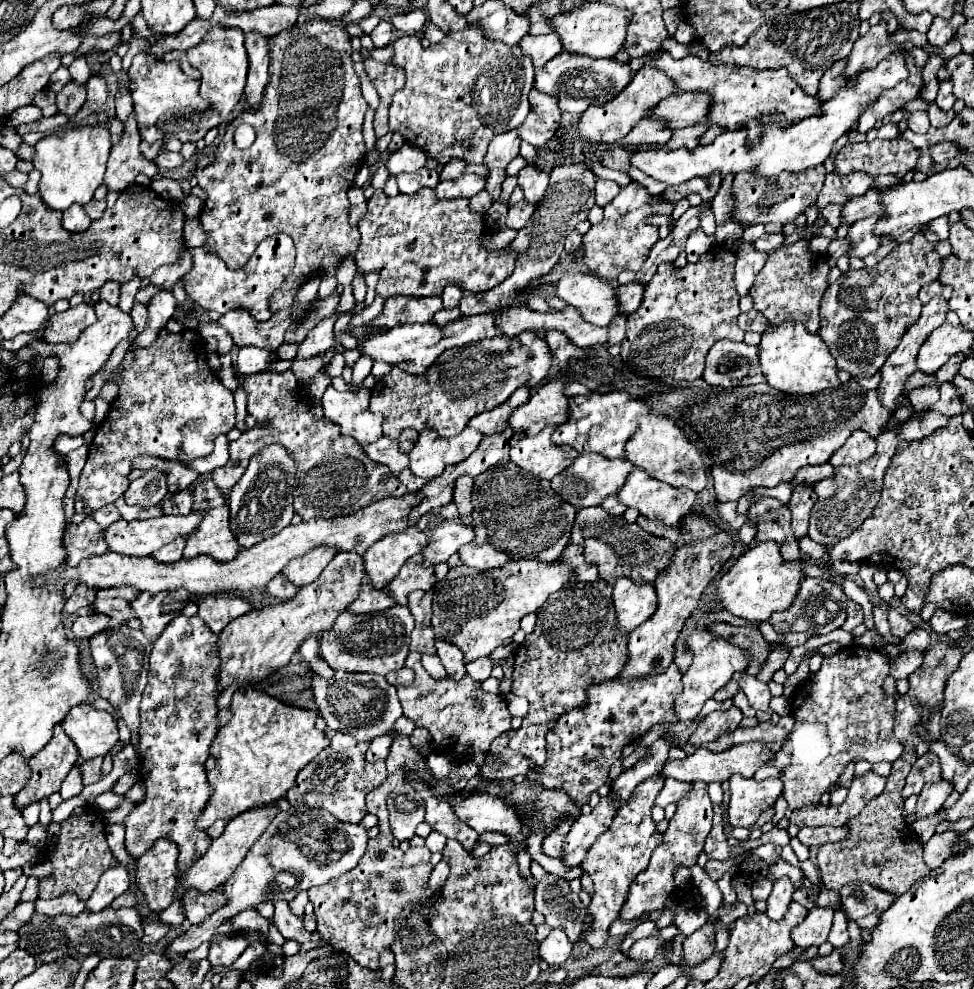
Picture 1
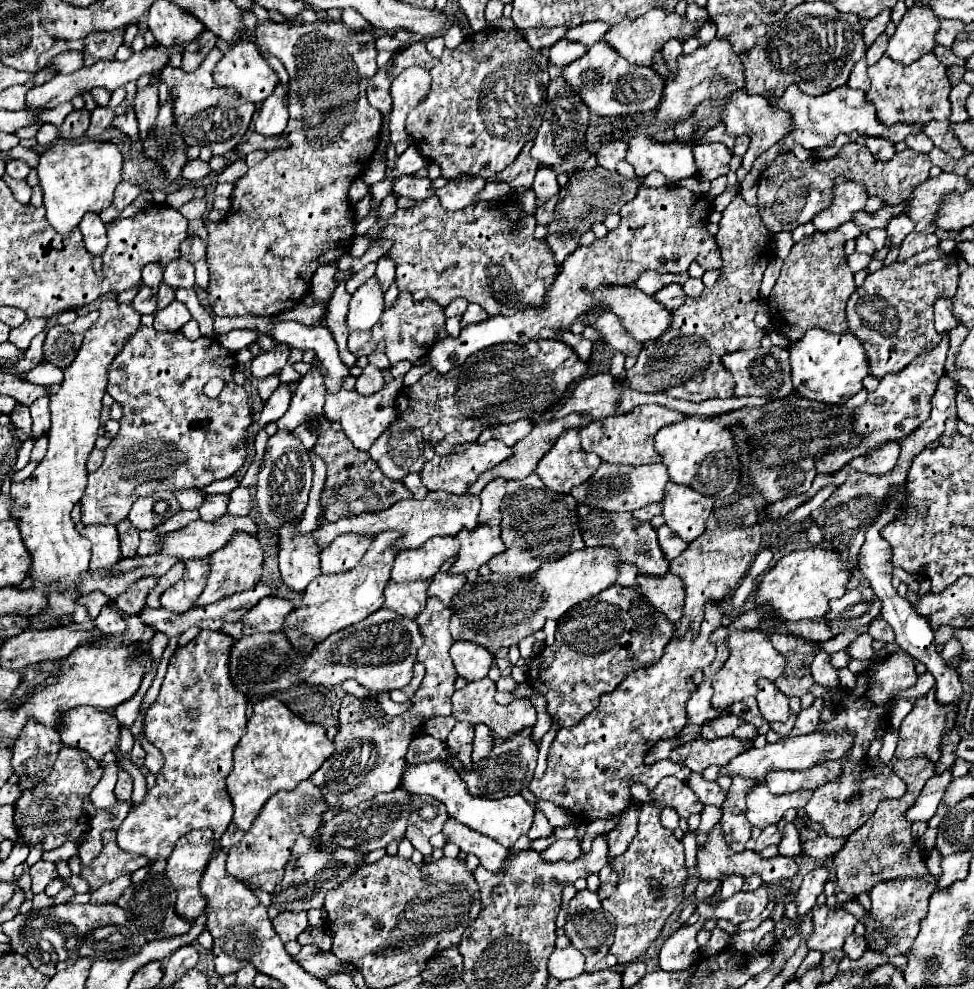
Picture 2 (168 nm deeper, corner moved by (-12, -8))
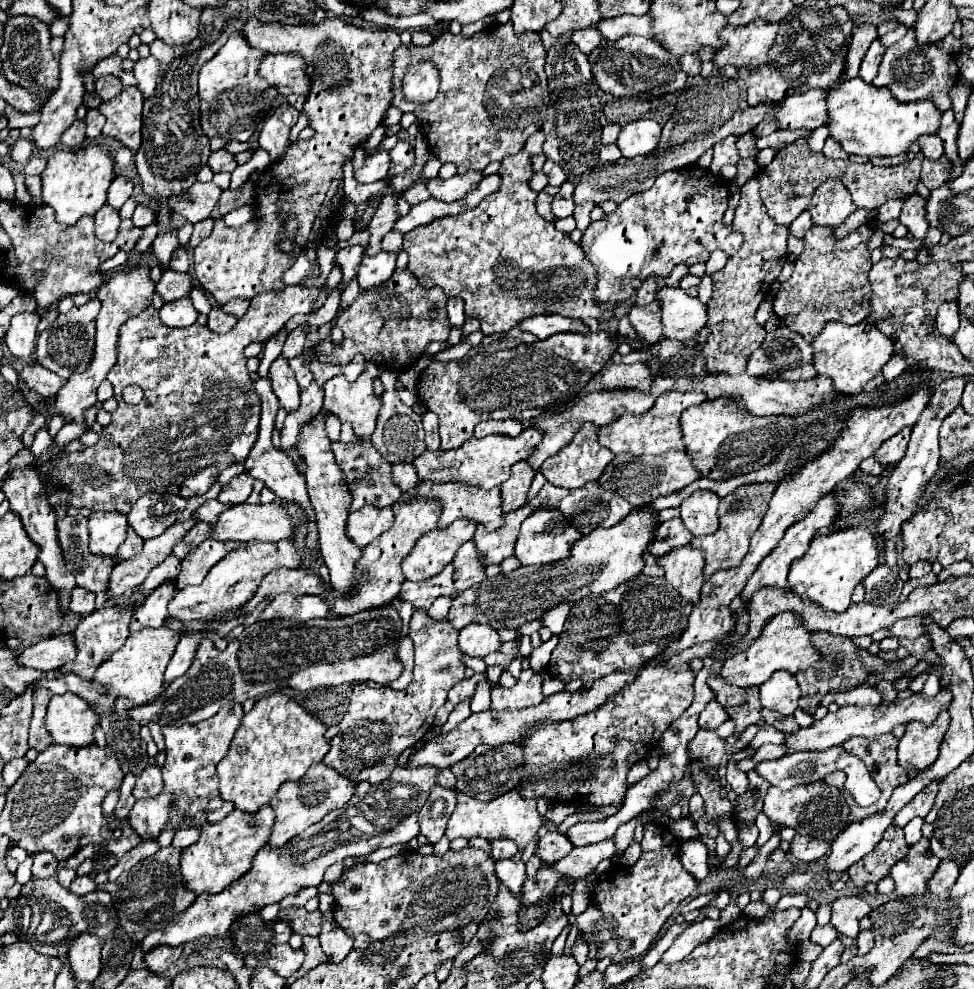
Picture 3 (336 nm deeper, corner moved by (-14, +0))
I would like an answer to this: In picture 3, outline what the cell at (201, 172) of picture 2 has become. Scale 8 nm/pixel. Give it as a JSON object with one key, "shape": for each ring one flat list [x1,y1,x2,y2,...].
{"shape":[[218,150,218,152,212,152,212,156,208,160,208,166,214,172,234,172,234,168,238,164,236,164,234,154,230,154,228,150]]}

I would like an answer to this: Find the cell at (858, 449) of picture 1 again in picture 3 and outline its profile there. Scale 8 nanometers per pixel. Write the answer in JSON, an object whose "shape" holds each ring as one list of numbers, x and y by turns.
{"shape":[[906,428,906,430,900,430,898,434,894,434,894,438,890,438,890,442,884,442,880,446,880,450,874,454,874,458,880,464,898,464,902,460,902,454,906,454,910,434,912,434,912,428]]}

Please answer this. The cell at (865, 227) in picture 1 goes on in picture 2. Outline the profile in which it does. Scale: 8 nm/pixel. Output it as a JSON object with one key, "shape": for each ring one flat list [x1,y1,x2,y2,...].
{"shape":[[898,214,894,216,888,226,886,226,886,234,888,234,888,240,890,240,890,250,898,248,900,242,904,240,906,234,910,234,914,230,914,224,910,218,906,218,904,214]]}

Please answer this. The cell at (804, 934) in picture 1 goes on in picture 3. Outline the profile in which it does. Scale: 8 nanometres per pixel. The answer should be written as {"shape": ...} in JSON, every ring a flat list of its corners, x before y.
{"shape":[[850,896,850,898,838,898,832,904,832,926,848,936,856,938,858,936,858,922,872,912,870,904,864,898]]}

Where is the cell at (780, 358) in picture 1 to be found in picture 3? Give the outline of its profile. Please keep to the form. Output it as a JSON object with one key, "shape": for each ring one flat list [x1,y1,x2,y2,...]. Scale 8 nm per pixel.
{"shape":[[866,318,856,326,848,326,842,322,830,322,812,342,814,346,814,368,822,376,830,376,834,380,836,390,842,394,860,394,872,392,874,388,884,384,882,366,894,356,894,340,886,338,874,318]]}

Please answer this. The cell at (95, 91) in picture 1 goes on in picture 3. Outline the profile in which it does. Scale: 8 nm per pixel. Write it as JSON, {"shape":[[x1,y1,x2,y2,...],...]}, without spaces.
{"shape":[[96,108,88,110,88,114,86,114,86,126,88,126,86,136,88,136,88,138,100,136,100,134,102,134,102,128,104,128,104,122,106,122,106,118,104,118]]}

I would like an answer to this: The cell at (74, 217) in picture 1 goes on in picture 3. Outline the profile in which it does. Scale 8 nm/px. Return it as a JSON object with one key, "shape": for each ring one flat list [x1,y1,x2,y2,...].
{"shape":[[106,204,96,212,94,218,96,218,96,236,104,242,114,242,118,226,120,226,118,210]]}

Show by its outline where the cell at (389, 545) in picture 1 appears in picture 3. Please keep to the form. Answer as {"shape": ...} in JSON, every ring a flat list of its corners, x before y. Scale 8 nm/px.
{"shape":[[460,518,442,530,432,530,424,534,410,556,402,562,406,580,420,582,440,574,446,564,450,564,458,552,458,548,474,538,476,522,468,518]]}

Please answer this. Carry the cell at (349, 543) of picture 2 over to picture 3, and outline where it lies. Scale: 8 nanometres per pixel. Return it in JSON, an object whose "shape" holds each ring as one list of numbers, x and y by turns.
{"shape":[[362,506,362,510,350,512,346,532,358,546,368,546,374,538,382,532,390,530,394,524,392,508,378,508,378,506]]}

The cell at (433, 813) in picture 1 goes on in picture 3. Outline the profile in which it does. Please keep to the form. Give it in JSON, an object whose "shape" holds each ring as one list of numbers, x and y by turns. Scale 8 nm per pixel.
{"shape":[[514,856,508,860,498,860,496,874,502,880,502,884,512,890,512,894,522,894,522,882,526,880,526,868,524,868,524,862,520,860,520,856]]}

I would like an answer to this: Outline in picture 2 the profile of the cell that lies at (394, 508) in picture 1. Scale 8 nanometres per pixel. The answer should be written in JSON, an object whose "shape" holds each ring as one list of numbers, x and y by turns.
{"shape":[[428,492,424,500,400,500,382,512,358,514,352,518,340,518,338,522,332,522,332,524,318,526,312,532,312,536,318,548,326,548,340,534,360,534,360,536,374,538,386,530,392,530,392,532,398,532,394,546,398,550,412,550,412,548,420,548,428,538,438,534,458,534,462,528,474,530,478,526,478,512,480,512,480,500,476,496]]}

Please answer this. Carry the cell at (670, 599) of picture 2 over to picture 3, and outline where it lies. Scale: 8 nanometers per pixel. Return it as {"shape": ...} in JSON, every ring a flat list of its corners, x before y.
{"shape":[[686,544,670,550,666,556,658,558,658,564,666,570,666,580,678,588,678,592,696,606,700,602,700,588,704,584,702,578,702,550,694,550,694,546]]}

